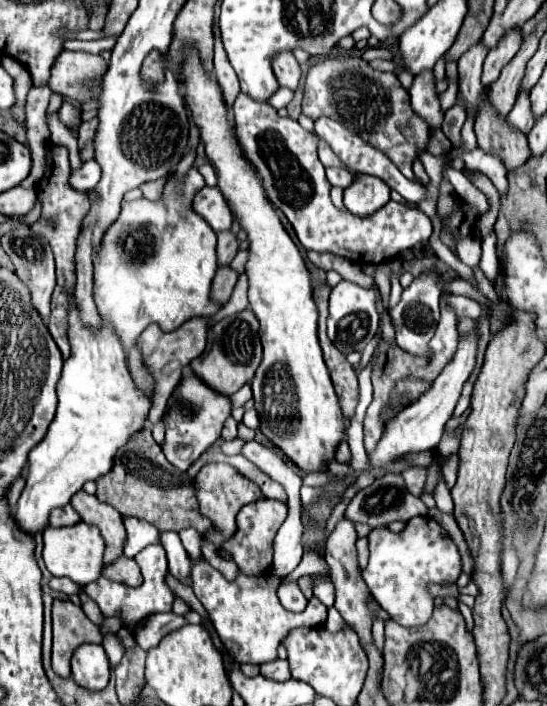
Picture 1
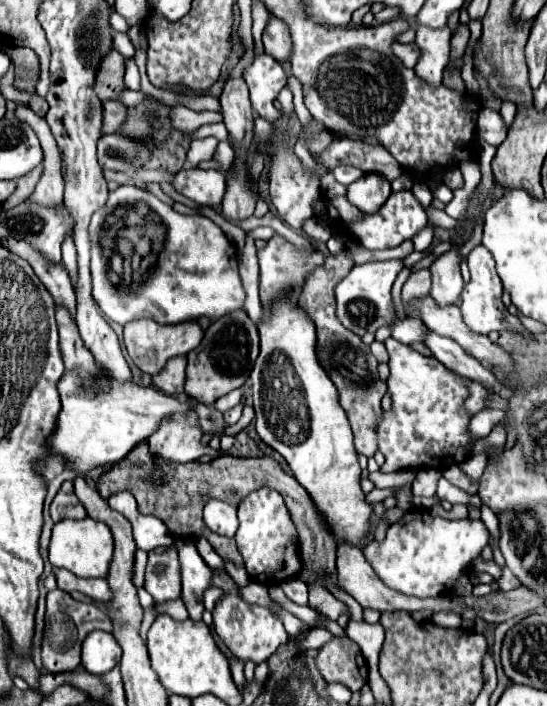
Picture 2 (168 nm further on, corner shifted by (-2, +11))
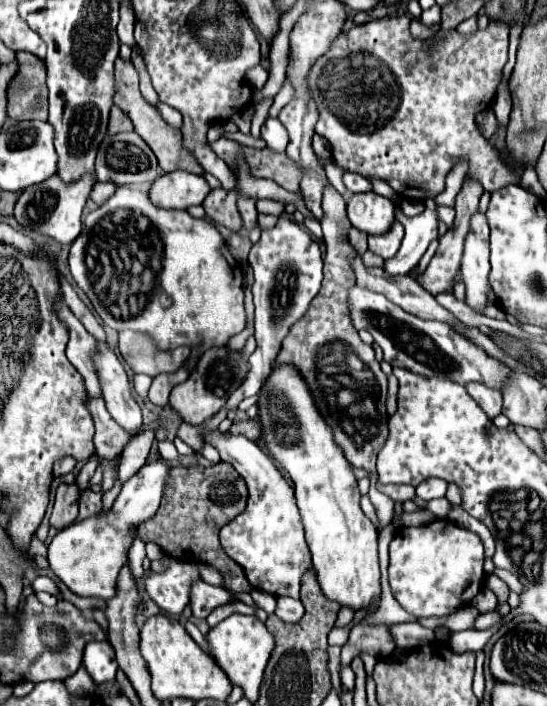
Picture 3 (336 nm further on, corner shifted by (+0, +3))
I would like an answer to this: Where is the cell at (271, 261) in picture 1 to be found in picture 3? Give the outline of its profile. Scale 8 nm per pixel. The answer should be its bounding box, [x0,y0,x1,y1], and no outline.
[259,368,381,616]

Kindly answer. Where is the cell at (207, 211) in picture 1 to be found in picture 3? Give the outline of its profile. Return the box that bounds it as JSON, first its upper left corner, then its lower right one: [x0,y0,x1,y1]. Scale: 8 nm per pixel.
[149,170,211,210]

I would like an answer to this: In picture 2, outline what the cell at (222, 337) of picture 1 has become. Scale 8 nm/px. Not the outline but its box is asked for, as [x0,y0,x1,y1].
[185,310,259,404]

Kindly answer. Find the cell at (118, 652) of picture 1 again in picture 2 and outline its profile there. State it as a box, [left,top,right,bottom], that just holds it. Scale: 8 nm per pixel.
[155,598,189,621]

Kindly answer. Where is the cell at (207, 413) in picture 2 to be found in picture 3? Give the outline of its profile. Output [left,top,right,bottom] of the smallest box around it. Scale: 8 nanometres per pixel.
[203,430,311,598]

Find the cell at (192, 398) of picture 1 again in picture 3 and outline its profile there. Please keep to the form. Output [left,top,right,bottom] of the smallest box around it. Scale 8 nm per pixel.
[49,460,169,600]

